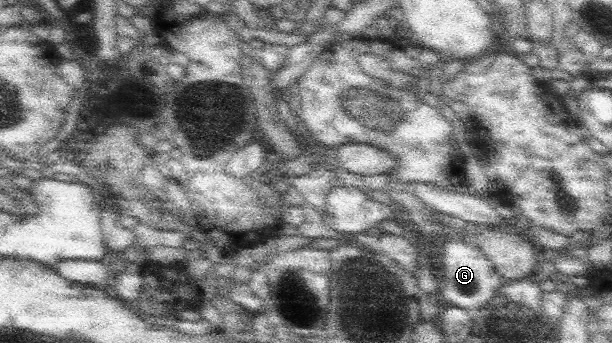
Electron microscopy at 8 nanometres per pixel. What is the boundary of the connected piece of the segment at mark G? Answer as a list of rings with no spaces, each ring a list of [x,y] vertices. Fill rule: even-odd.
[[[444,242],[440,244],[444,257],[444,276],[441,279],[439,298],[442,303],[466,308],[472,316],[492,300],[505,283],[494,263],[477,245],[467,242]]]

